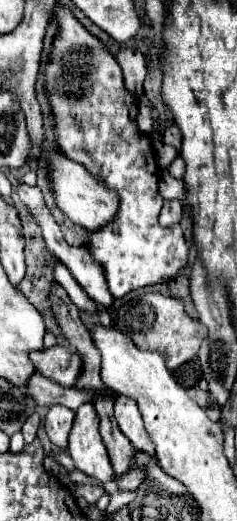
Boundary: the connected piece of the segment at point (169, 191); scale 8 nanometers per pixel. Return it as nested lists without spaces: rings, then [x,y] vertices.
[[[162,172],[160,176],[160,194],[166,198],[166,200],[180,200],[184,202],[184,196],[186,196],[186,186],[182,180],[170,176],[168,172]]]

